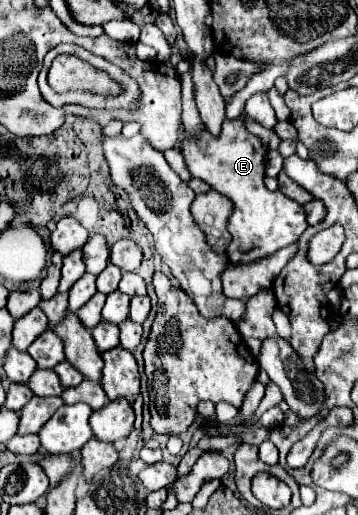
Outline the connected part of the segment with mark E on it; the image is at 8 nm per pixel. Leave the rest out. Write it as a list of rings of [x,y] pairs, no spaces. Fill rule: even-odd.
[[[253,95],[247,105],[245,113],[237,119],[225,119],[221,133],[213,137],[207,129],[203,129],[195,137],[185,137],[181,141],[181,153],[193,177],[203,179],[215,191],[229,197],[235,205],[233,215],[229,219],[229,233],[231,242],[227,248],[227,256],[232,263],[249,263],[275,253],[281,247],[287,247],[297,241],[297,237],[307,229],[305,211],[299,203],[293,203],[283,193],[271,193],[265,183],[265,149],[261,141],[251,135],[245,127],[245,117],[257,121],[259,125],[273,127],[277,123],[275,111],[269,105],[267,95]]]

